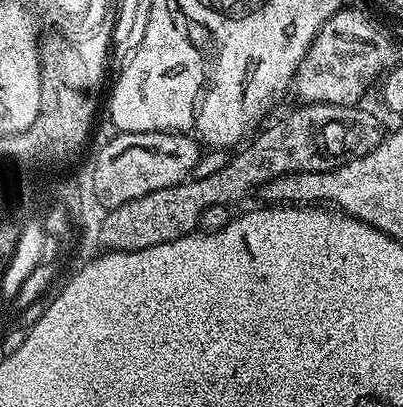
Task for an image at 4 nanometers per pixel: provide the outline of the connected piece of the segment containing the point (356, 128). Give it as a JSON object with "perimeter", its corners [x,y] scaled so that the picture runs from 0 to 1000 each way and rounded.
{"perimeter":[[[754,253],[739,258],[742,265],[722,273],[717,280],[707,283],[697,295],[687,297],[682,305],[667,310],[660,307],[643,327],[635,327],[598,366],[591,366],[561,403],[553,418],[543,418],[533,428],[516,437],[499,440],[467,440],[444,455],[429,457],[424,464],[397,464],[387,472],[370,472],[360,482],[360,541],[365,541],[365,602],[370,607],[382,607],[385,600],[419,597],[424,590],[449,587],[464,575],[481,572],[491,555],[496,553],[496,541],[501,521],[511,516],[514,509],[529,506],[573,506],[581,504],[578,496],[598,494],[608,482],[618,479],[625,469],[628,474],[645,464],[653,450],[667,447],[672,440],[690,437],[707,428],[730,428],[737,420],[752,423],[792,423],[792,420],[816,420],[826,418],[831,410],[844,408],[854,398],[864,398],[871,391],[886,391],[891,383],[906,383],[923,366],[935,364],[948,349],[955,332],[955,312],[950,314],[948,300],[940,295],[938,285],[926,280],[916,270],[901,268],[901,260],[851,260],[851,258],[801,258],[797,253]]]}

